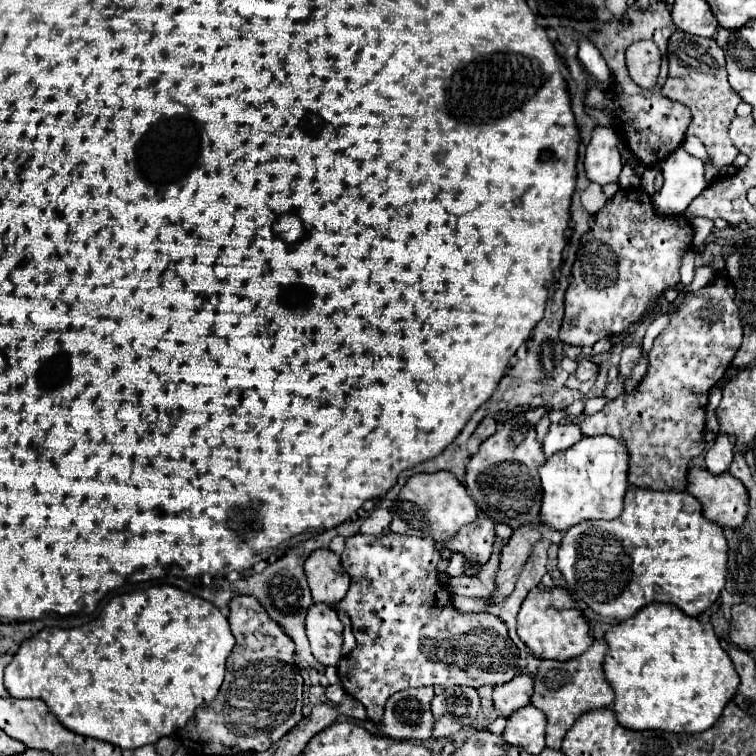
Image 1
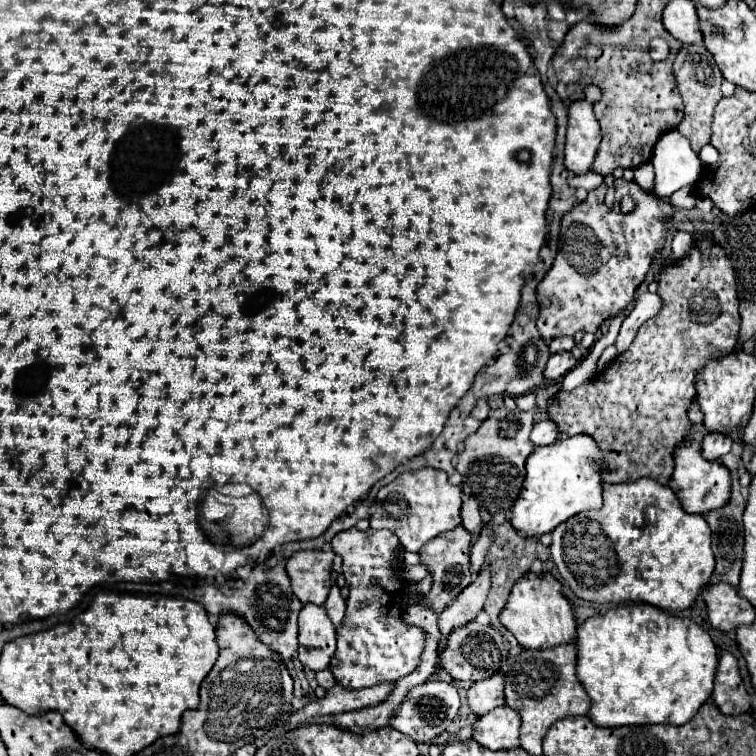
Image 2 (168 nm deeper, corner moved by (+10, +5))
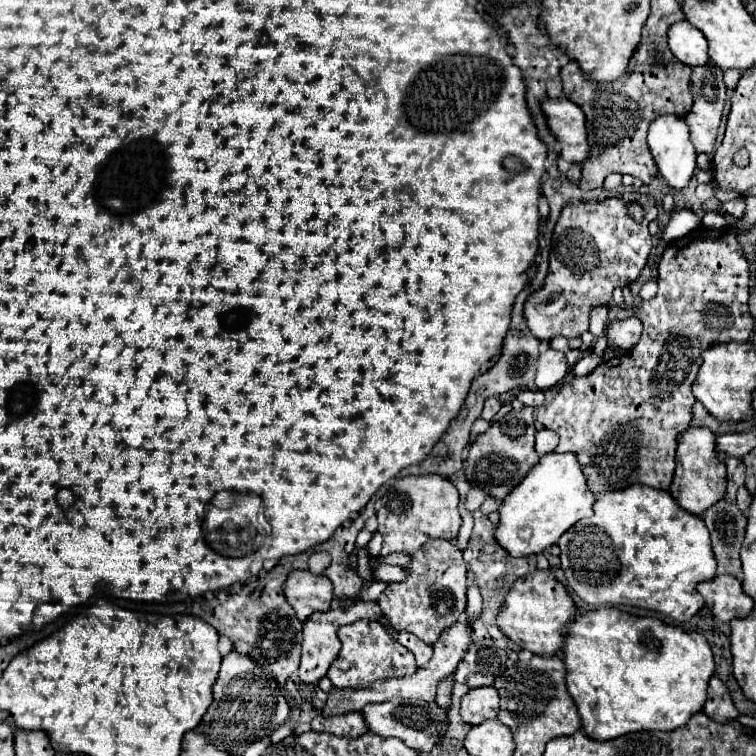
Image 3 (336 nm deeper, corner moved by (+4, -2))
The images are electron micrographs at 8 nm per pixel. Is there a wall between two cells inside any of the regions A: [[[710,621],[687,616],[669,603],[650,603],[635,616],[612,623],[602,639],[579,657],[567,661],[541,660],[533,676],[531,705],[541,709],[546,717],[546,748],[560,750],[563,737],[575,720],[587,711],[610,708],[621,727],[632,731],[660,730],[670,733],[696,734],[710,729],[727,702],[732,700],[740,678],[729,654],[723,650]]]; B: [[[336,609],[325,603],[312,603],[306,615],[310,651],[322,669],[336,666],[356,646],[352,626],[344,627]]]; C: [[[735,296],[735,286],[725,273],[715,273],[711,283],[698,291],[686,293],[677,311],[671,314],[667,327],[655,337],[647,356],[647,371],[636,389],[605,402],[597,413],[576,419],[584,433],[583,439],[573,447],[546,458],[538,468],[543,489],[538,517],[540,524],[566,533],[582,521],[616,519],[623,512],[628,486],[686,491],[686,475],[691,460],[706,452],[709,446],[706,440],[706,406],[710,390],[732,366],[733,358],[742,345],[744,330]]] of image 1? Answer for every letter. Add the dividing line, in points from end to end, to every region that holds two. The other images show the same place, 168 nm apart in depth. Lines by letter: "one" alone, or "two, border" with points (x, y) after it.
A: two, border (602, 639), (607, 645), (607, 650), (602, 659), (604, 678), (613, 693), (610, 707)
B: two, border (344, 627), (341, 646), (341, 654), (344, 657)
C: two, border (584, 436), (609, 434), (626, 448), (628, 454), (626, 478), (630, 485)

